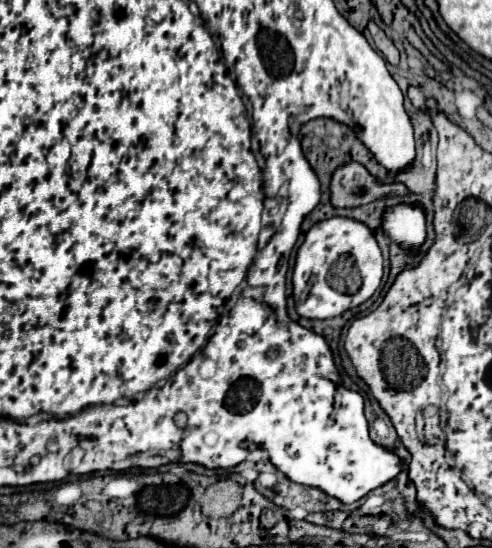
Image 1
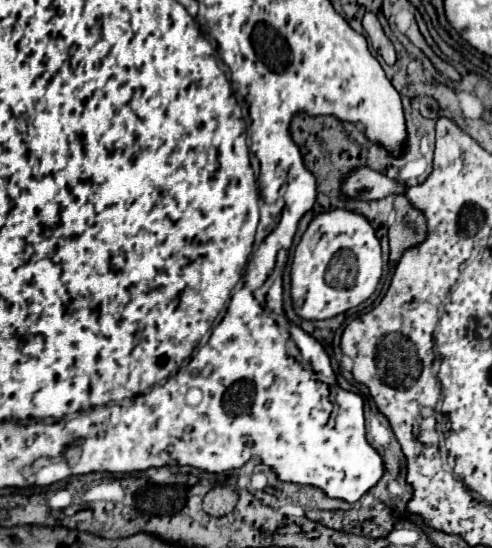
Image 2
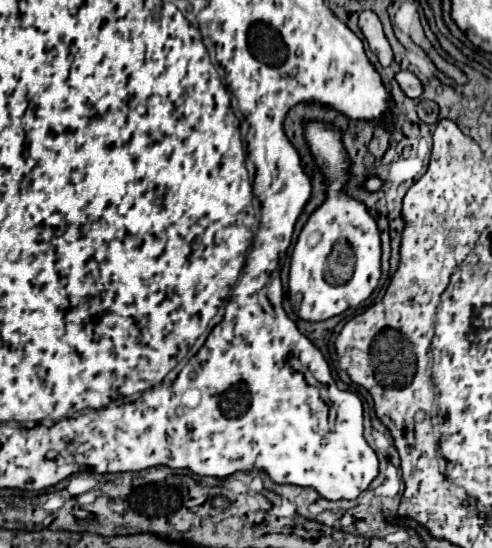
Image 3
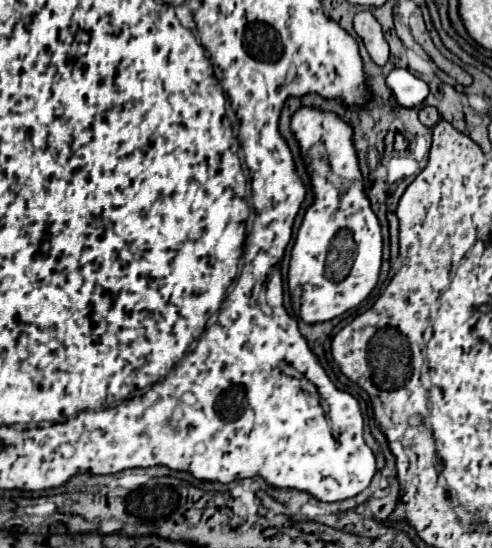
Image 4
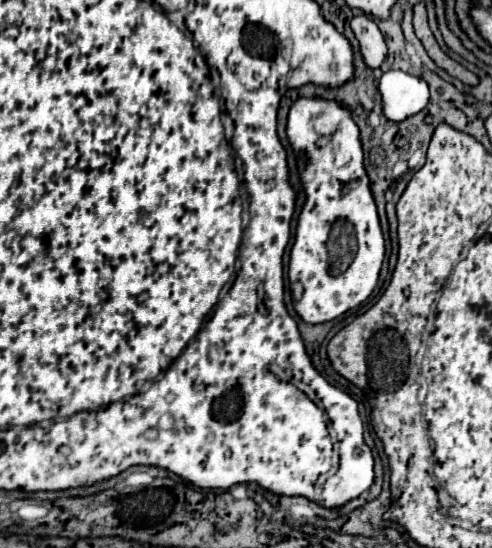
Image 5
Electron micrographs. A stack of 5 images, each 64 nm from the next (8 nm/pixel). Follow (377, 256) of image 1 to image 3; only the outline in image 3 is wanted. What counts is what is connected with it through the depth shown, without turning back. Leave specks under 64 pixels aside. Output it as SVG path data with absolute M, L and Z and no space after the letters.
M304 120L304 140L310 148L310 154L316 158L322 174L326 176L324 178L326 198L320 204L320 208L316 208L310 214L308 222L304 224L304 228L296 240L296 246L292 252L292 262L290 262L288 286L290 286L290 302L292 302L294 312L302 320L320 322L320 320L328 320L332 316L338 316L352 306L358 306L378 286L378 280L380 280L380 230L376 226L376 220L370 216L366 204L358 202L348 192L344 192L344 186L350 180L352 162L348 158L344 144L342 144L342 132L332 128L326 122Z

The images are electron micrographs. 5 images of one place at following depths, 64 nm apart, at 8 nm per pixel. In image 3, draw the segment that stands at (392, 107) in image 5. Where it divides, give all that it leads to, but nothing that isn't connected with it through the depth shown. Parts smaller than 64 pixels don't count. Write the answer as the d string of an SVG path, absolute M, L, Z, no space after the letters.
M400 70L400 72L396 73L395 79L400 84L400 88L402 88L402 92L408 96L408 98L412 98L412 100L418 100L420 96L422 96L422 82L412 74L412 72L408 72L408 70Z

